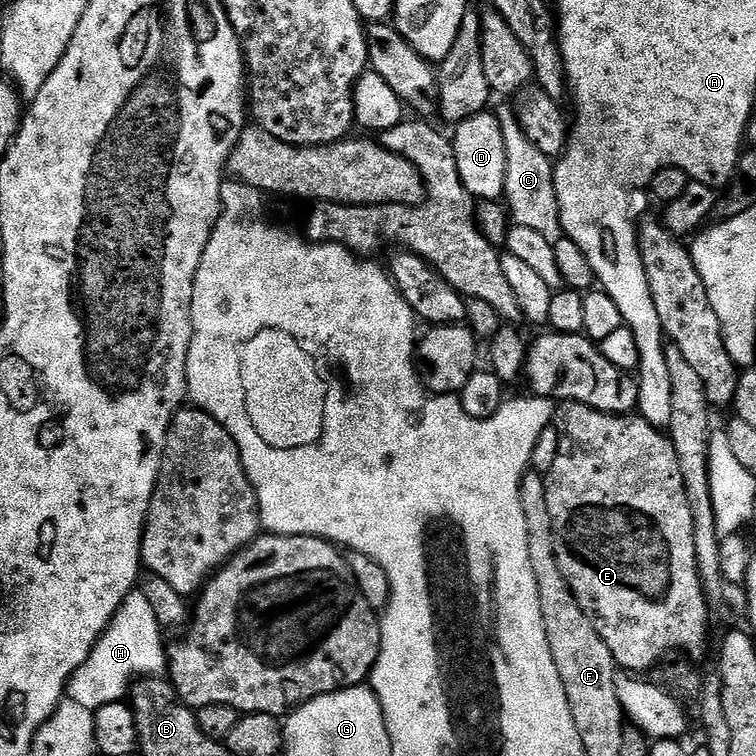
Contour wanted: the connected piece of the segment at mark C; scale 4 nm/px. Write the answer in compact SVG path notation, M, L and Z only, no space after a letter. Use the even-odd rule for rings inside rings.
M509 103L495 108L494 114L499 118L506 147L504 202L513 223L536 230L551 243L562 240L564 235L560 220L560 208L557 206L556 200L555 167L551 157L542 154L522 134L520 123L516 118L516 111Z

